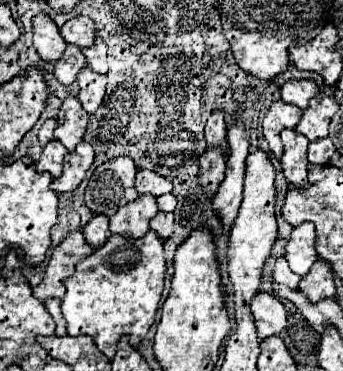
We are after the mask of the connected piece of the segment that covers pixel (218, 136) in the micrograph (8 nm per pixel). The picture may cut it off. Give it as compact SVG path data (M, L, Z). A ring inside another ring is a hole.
M216 109L210 119L206 121L206 127L204 127L204 135L206 135L206 141L208 141L208 147L212 145L226 145L226 113L224 109Z

